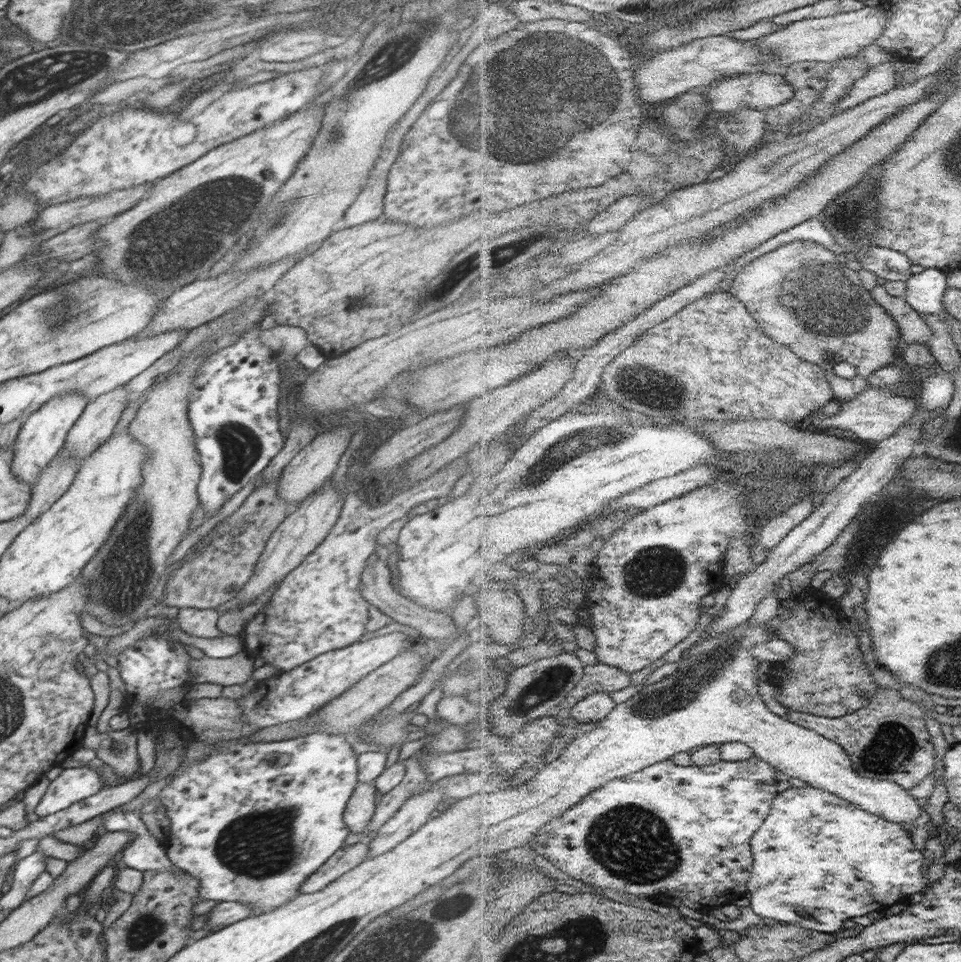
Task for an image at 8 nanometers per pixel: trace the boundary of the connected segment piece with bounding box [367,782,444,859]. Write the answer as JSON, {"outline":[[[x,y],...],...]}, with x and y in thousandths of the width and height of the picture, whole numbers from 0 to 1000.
{"outline":[[[456,813],[444,822],[425,830],[421,835],[392,863],[394,868],[382,872],[384,885],[382,892],[395,890],[422,873],[445,852],[447,844],[460,834],[459,816]]]}

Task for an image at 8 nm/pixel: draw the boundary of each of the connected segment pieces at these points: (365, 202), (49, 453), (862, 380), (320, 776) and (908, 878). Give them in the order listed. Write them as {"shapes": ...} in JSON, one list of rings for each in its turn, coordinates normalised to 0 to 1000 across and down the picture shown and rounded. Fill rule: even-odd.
{"shapes":[[[[404,158],[400,162],[402,164],[395,162],[395,168],[393,168],[393,173],[398,173],[398,177],[395,175],[387,177],[383,191],[379,193],[379,198],[375,200],[370,210],[362,216],[362,220],[358,225],[362,237],[391,229],[398,222],[398,208],[400,208],[400,200],[402,200],[402,181],[406,175],[406,166],[410,166],[414,160]]],[[[70,407],[53,414],[35,430],[23,439],[16,460],[14,460],[14,477],[11,490],[20,499],[30,501],[33,505],[39,501],[43,491],[54,480],[54,477],[65,469],[70,449],[77,443],[93,416],[80,407]]],[[[826,251],[787,268],[768,283],[758,302],[778,318],[780,326],[805,353],[823,360],[839,374],[858,383],[867,399],[869,414],[877,418],[889,416],[901,407],[905,402],[904,393],[930,378],[934,372],[934,361],[940,361],[940,345],[932,331],[911,311],[908,302],[899,299],[895,285],[879,275],[877,266],[852,252]],[[874,376],[887,378],[893,390],[888,394],[872,391],[870,380]]],[[[330,760],[330,761],[329,761],[329,762],[323,762],[323,763],[320,763],[320,764],[316,764],[316,765],[312,765],[312,766],[310,766],[310,767],[302,767],[302,768],[298,768],[298,769],[294,769],[294,768],[292,768],[292,769],[287,769],[287,770],[285,770],[285,771],[281,771],[281,770],[265,770],[265,771],[262,771],[262,770],[261,770],[261,769],[255,769],[255,768],[252,768],[252,767],[246,767],[246,768],[251,768],[251,772],[250,772],[250,770],[243,770],[243,769],[245,769],[245,768],[240,768],[240,769],[238,769],[238,770],[230,770],[230,771],[228,771],[228,772],[222,772],[222,774],[225,774],[225,775],[228,775],[228,777],[229,777],[229,779],[227,779],[227,781],[225,781],[225,782],[223,782],[223,783],[222,783],[222,784],[221,784],[221,785],[217,785],[217,786],[216,786],[216,787],[214,787],[214,789],[211,789],[211,790],[210,790],[210,791],[208,791],[208,793],[202,793],[202,795],[198,795],[198,797],[194,797],[194,799],[187,799],[187,801],[185,801],[185,802],[181,802],[181,805],[179,805],[179,808],[180,808],[180,810],[179,810],[179,812],[178,812],[178,814],[177,814],[177,816],[175,816],[175,817],[174,817],[174,818],[172,818],[172,819],[171,819],[171,820],[169,820],[169,822],[166,822],[166,825],[165,825],[165,826],[164,826],[164,827],[163,827],[163,831],[162,831],[162,832],[165,832],[165,834],[166,834],[166,835],[169,835],[169,836],[170,836],[170,838],[171,838],[171,840],[172,840],[172,841],[173,841],[173,848],[174,848],[174,849],[176,849],[176,851],[177,851],[177,859],[176,859],[176,864],[175,864],[175,865],[173,865],[173,867],[172,867],[172,879],[171,879],[171,880],[172,880],[172,885],[173,885],[173,886],[174,886],[174,891],[175,891],[175,892],[176,892],[176,893],[177,893],[177,896],[178,896],[178,897],[179,897],[179,898],[180,898],[180,899],[182,899],[182,900],[183,900],[183,901],[187,901],[187,903],[188,903],[188,904],[193,904],[193,906],[195,906],[195,907],[196,907],[196,909],[199,909],[199,910],[200,910],[200,911],[201,911],[201,912],[202,912],[202,913],[203,913],[203,914],[204,914],[204,915],[206,915],[206,917],[207,917],[207,932],[208,932],[208,933],[209,933],[209,936],[210,936],[210,937],[211,937],[211,936],[227,936],[227,938],[231,938],[231,937],[241,937],[241,938],[246,938],[246,937],[248,937],[248,938],[253,938],[253,939],[254,939],[254,940],[259,940],[259,942],[261,942],[261,944],[263,944],[263,948],[262,948],[262,950],[261,950],[261,952],[264,952],[264,951],[271,951],[271,950],[273,950],[273,949],[277,949],[277,948],[283,948],[283,947],[284,947],[284,946],[285,946],[285,945],[286,945],[286,944],[289,944],[289,943],[290,943],[290,942],[296,942],[296,941],[297,941],[297,940],[298,940],[298,939],[299,939],[299,938],[302,938],[302,937],[303,937],[303,936],[304,936],[304,935],[305,935],[305,933],[306,933],[306,932],[308,932],[308,931],[309,931],[309,930],[310,930],[310,929],[309,929],[309,927],[311,927],[311,923],[312,923],[312,922],[313,922],[313,919],[314,919],[314,918],[315,918],[315,917],[316,917],[316,916],[317,916],[317,915],[318,915],[318,914],[319,914],[319,913],[320,913],[320,912],[322,912],[322,911],[323,911],[323,910],[324,910],[324,909],[327,909],[327,906],[329,906],[329,905],[330,905],[330,904],[331,904],[331,903],[332,903],[332,902],[333,902],[333,901],[334,901],[334,900],[335,900],[335,899],[336,899],[336,898],[337,898],[337,897],[338,897],[338,896],[339,896],[339,894],[341,894],[341,893],[342,893],[342,892],[343,892],[343,891],[344,891],[344,890],[345,890],[345,889],[347,889],[347,888],[348,888],[348,887],[349,887],[349,886],[350,886],[350,885],[351,885],[351,884],[354,884],[354,883],[356,883],[356,881],[357,881],[357,877],[358,877],[358,876],[359,876],[359,873],[360,873],[360,872],[361,872],[361,871],[362,871],[362,870],[363,870],[363,868],[364,868],[364,867],[365,867],[365,865],[364,865],[364,864],[363,864],[363,863],[362,863],[362,860],[361,860],[361,859],[360,859],[360,856],[359,856],[359,853],[358,853],[358,852],[357,852],[357,846],[358,846],[358,843],[359,843],[359,840],[360,840],[360,837],[361,837],[361,834],[362,834],[362,833],[363,833],[363,830],[364,830],[364,828],[365,828],[365,827],[366,827],[366,824],[367,824],[367,821],[368,821],[368,820],[369,820],[369,817],[370,817],[370,816],[373,816],[373,791],[371,791],[371,786],[373,786],[373,785],[370,785],[370,783],[368,783],[368,781],[367,781],[367,780],[366,780],[366,778],[365,778],[365,774],[366,774],[366,767],[365,767],[365,766],[364,766],[364,765],[360,765],[360,764],[358,764],[358,763],[342,763],[342,762],[339,762],[339,761],[334,761],[334,760]]],[[[842,814],[837,819],[826,816],[810,827],[805,833],[803,846],[797,851],[792,863],[785,868],[784,885],[786,888],[786,901],[783,913],[779,915],[781,943],[797,957],[805,955],[812,958],[831,960],[855,969],[867,970],[876,967],[878,960],[882,956],[887,956],[887,954],[901,952],[901,950],[909,948],[909,946],[918,947],[918,942],[928,942],[932,938],[943,937],[948,929],[953,929],[953,927],[961,928],[967,925],[964,909],[959,906],[961,890],[959,890],[959,884],[955,884],[953,877],[951,877],[946,859],[926,854],[924,851],[918,850],[908,844],[903,844],[895,836],[884,834],[870,824],[849,819],[849,817],[845,817]]]]}

